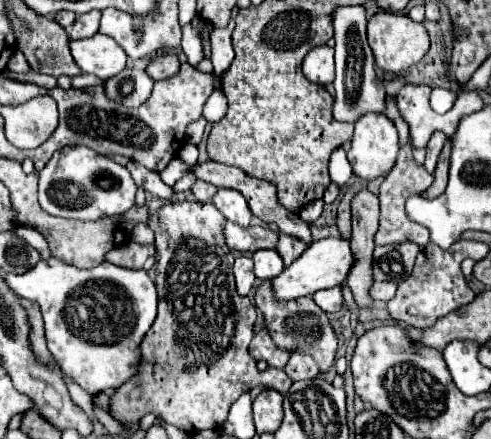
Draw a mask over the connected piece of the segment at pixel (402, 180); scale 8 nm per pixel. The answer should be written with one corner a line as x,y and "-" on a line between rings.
408,140
408,142
400,148
398,164
390,170
390,174
384,178
384,182
382,182
382,186
380,186
380,228
378,228
376,236
374,236
376,246
402,244
402,242
426,244
426,240
428,240
426,228
422,228
420,224
414,224
414,222
406,220
404,202
406,202
406,196
424,192
432,186
432,182
434,182
434,176
428,174
426,168
414,160
414,156
412,156
412,142

